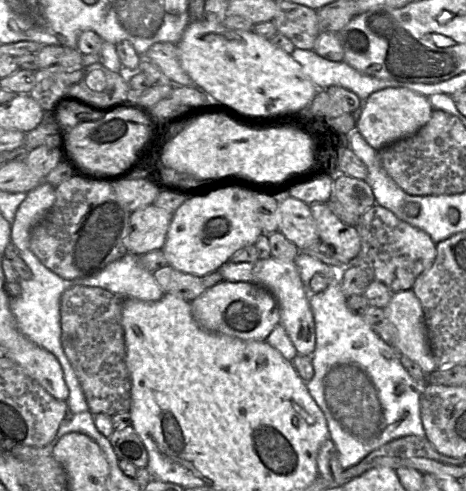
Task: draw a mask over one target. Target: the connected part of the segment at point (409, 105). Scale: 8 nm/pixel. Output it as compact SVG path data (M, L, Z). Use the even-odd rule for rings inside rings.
M385 88L372 93L364 101L364 109L356 123L356 129L376 151L415 134L431 118L433 108L422 94L403 88Z

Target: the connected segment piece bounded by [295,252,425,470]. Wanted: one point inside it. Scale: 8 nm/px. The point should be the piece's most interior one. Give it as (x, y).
(368, 399)

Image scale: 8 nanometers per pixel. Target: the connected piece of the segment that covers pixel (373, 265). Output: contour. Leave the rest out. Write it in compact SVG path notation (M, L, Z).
M374 204L356 225L361 238L360 252L352 264L363 268L371 281L385 284L393 293L412 289L416 278L436 258L436 244L424 231L397 218L390 210Z

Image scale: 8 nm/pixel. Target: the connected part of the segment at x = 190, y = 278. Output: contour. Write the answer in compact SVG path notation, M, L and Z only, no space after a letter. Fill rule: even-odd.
M171 266L157 270L153 275L164 294L172 294L189 302L224 280L219 271L198 277L180 272Z

